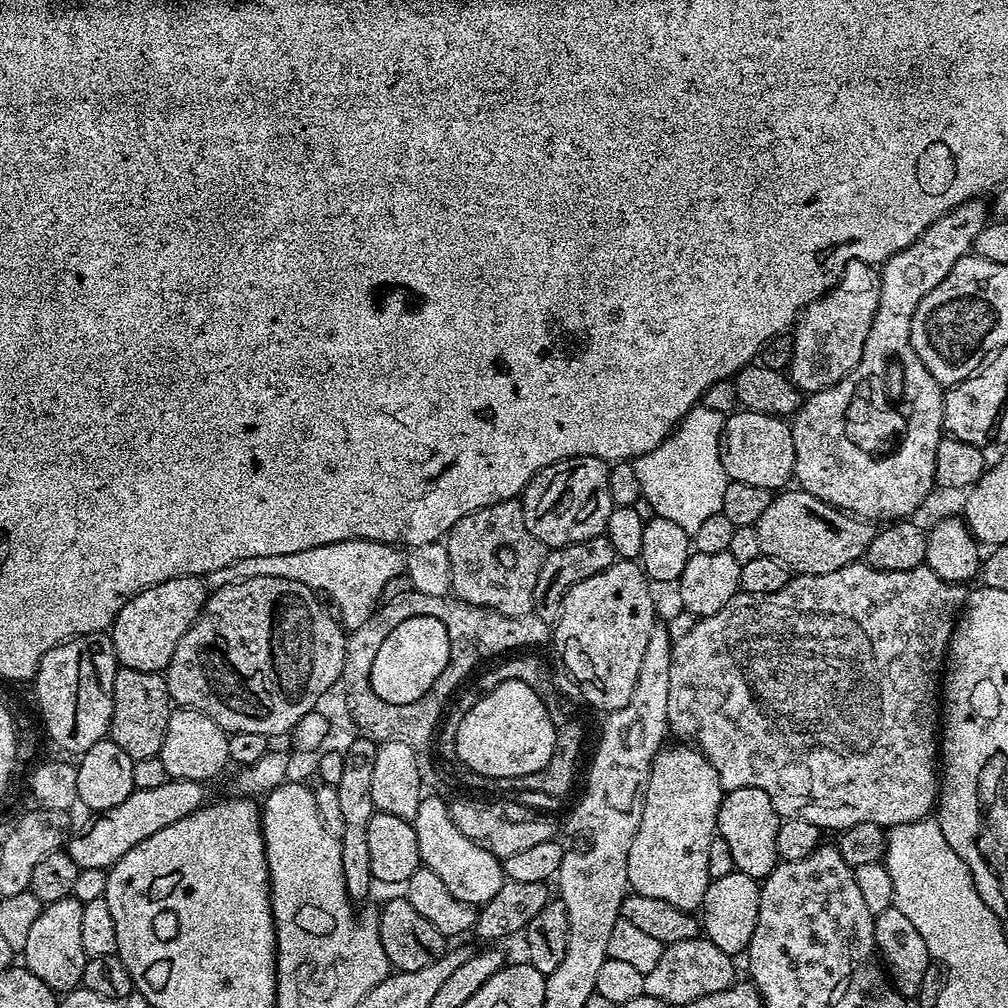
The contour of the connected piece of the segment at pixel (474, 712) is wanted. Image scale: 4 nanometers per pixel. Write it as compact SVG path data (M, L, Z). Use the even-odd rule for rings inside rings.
M507 680L502 686L494 686L494 690L483 693L474 706L462 718L457 728L457 756L470 770L490 778L518 778L522 774L534 774L534 770L542 770L556 749L556 727L546 714L546 706L538 694L526 682Z

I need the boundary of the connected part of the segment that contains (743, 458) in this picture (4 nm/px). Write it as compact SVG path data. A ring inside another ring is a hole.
M737 410L725 419L724 433L720 436L720 457L729 481L746 482L746 486L762 486L769 490L780 490L794 476L794 438L792 425L787 419L761 412Z

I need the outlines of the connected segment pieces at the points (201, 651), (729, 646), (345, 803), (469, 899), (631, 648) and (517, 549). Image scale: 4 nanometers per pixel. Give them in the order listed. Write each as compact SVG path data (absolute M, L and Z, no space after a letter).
M269 576L266 578L246 578L242 582L227 584L211 593L204 604L204 609L200 611L198 618L190 626L190 630L186 630L186 634L182 634L182 642L178 642L178 646L174 646L174 654L163 673L164 681L168 683L168 696L171 698L173 705L193 708L202 714L206 714L206 718L214 718L214 722L218 722L218 726L227 733L247 730L253 732L253 734L262 734L269 738L280 736L283 732L284 735L291 733L297 722L307 712L313 711L319 705L316 703L332 687L337 687L344 665L344 655L346 654L345 629L341 627L337 617L331 611L328 613L320 605L320 600L321 597L312 589L302 586L302 582L290 582L290 578L270 578Z
M857 562L842 566L842 570L830 570L830 574L818 574L817 576L793 575L782 590L774 590L770 594L754 594L753 592L739 591L736 597L718 614L697 619L692 629L682 638L678 638L672 645L672 661L670 662L670 706L668 707L668 731L680 742L691 742L700 749L700 753L718 770L718 778L725 792L733 792L739 788L753 788L770 794L770 802L774 802L776 813L782 818L798 818L814 822L821 830L836 828L843 830L850 826L858 826L858 822L874 822L887 830L896 824L906 822L918 822L925 819L937 807L938 804L938 689L942 684L942 669L946 663L948 643L952 636L953 627L964 607L966 588L963 584L951 584L934 574L927 566L921 566L914 570L878 570L871 568L867 562Z
M356 738L344 752L342 779L334 786L338 794L338 803L342 809L342 834L340 835L340 857L342 858L342 876L346 882L348 899L353 902L364 900L372 892L374 881L370 870L370 846L366 837L370 831L370 818L376 811L370 798L370 786L374 779L374 758L377 741Z
M421 795L418 814L414 814L411 822L418 838L421 865L434 870L434 874L442 878L442 886L446 886L454 898L473 906L483 906L490 902L490 898L494 898L494 894L498 894L498 890L502 890L506 877L501 857L490 854L490 850L466 838L466 834L454 826L452 810L444 796Z
M618 558L610 566L606 566L606 570L602 570L582 582L578 582L578 586L574 586L564 595L564 601L560 604L560 616L556 619L554 631L551 633L551 643L553 645L556 643L556 652L560 655L560 660L564 663L565 670L580 683L580 692L584 695L585 702L593 704L600 711L600 714L607 714L618 710L622 706L626 706L626 702L630 702L630 694L634 694L634 682L638 682L638 670L641 668L642 658L646 654L650 630L654 630L658 626L658 620L656 620L656 600L652 597L651 587L653 588L653 585L650 583L648 577L644 575L644 569L640 567L637 561L621 560Z
M519 499L471 512L452 527L446 543L455 599L507 616L521 616L532 611L534 586L538 586L546 548L534 534L530 534L530 530L526 530L526 518Z

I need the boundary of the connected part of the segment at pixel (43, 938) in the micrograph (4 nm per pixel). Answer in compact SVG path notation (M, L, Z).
M73 895L62 898L53 904L43 905L38 914L38 919L34 921L34 927L30 930L30 935L26 938L26 946L22 953L23 967L28 968L34 974L38 974L38 978L42 978L42 982L46 982L46 986L50 986L52 991L57 994L70 992L73 988L81 987L84 979L84 967L89 956L82 950L83 909L84 905Z

